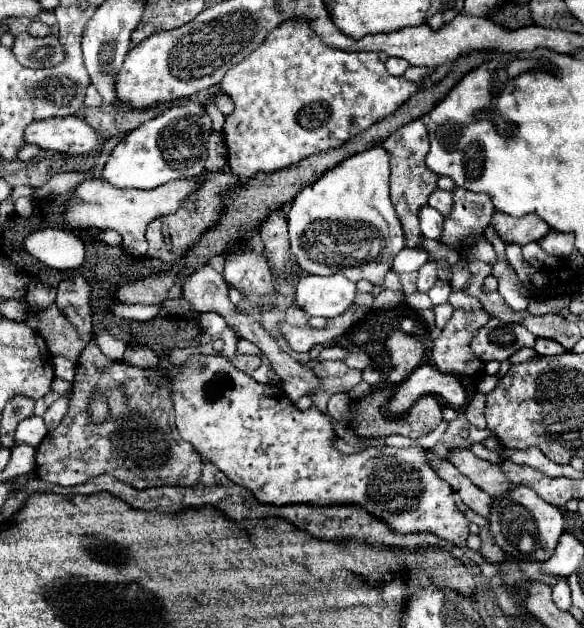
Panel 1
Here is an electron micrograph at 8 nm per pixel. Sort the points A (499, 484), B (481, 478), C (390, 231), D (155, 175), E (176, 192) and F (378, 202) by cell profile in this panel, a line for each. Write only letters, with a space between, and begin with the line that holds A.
A B
C F
D
E

